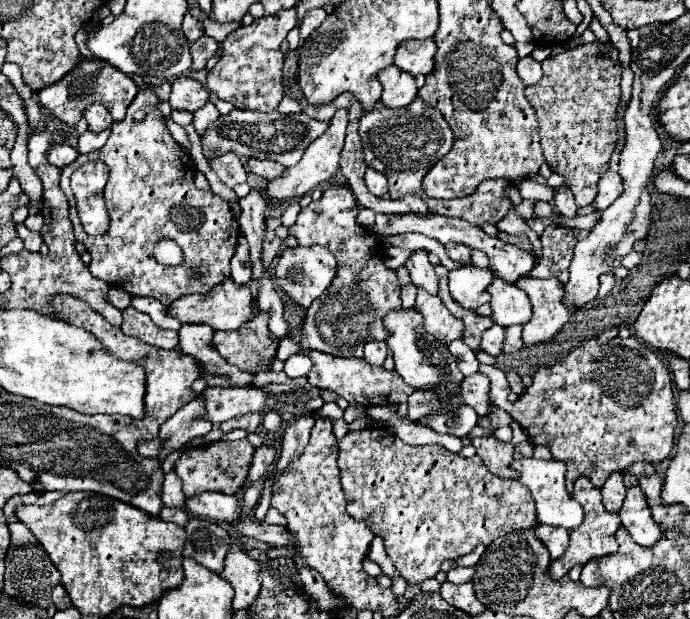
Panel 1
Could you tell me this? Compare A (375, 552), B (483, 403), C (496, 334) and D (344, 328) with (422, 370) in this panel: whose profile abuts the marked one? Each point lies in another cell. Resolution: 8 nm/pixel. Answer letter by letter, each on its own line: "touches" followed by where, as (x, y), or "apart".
A: apart
B: touches (458, 386)
C: apart
D: touches (382, 322)

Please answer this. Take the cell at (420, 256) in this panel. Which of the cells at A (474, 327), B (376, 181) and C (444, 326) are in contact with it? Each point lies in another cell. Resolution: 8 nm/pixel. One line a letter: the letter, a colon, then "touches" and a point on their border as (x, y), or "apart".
A: touches (437, 284)
B: apart
C: touches (427, 291)

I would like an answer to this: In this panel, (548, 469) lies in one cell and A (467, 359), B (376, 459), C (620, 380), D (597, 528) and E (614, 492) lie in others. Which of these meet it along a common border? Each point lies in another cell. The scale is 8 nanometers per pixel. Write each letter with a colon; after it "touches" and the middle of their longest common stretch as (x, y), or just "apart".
A: apart
B: touches (531, 498)
C: touches (565, 473)
D: touches (582, 509)
E: apart

